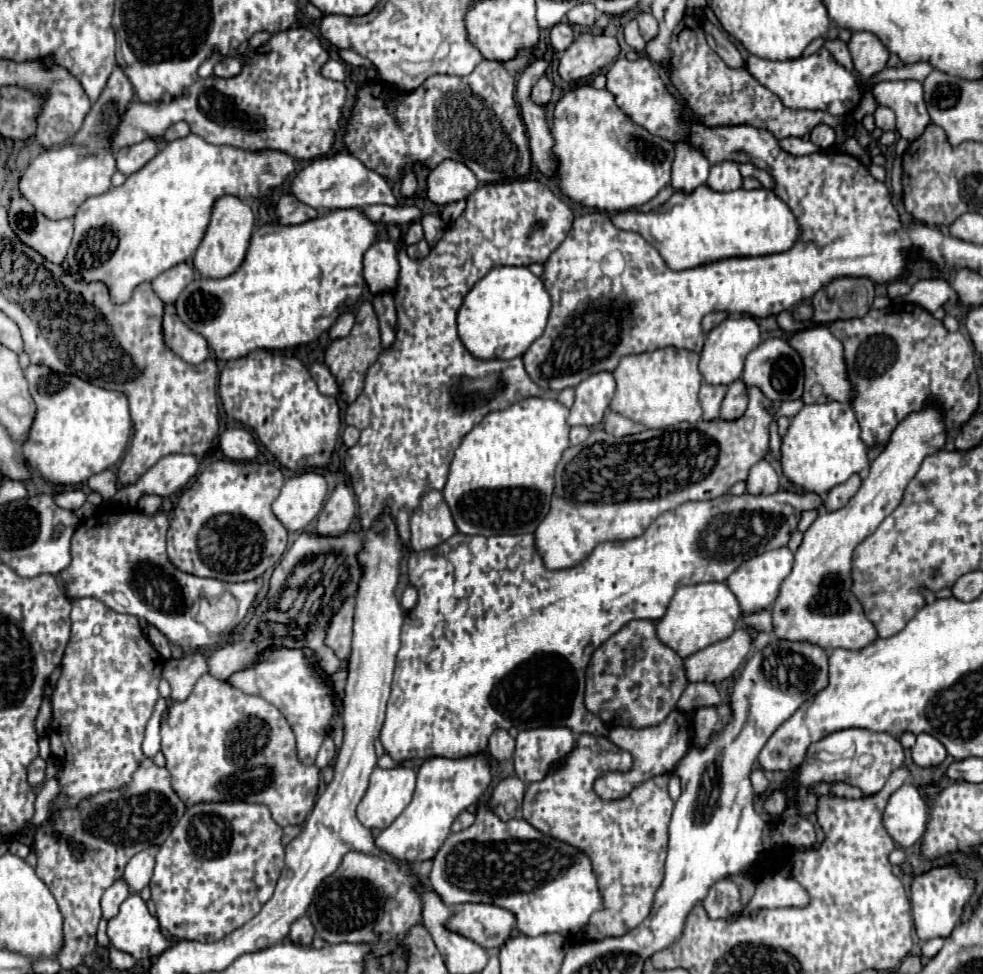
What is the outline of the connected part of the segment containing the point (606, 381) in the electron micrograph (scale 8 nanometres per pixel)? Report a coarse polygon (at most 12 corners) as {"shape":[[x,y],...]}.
{"shape":[[600,371],[576,387],[568,425],[600,425],[616,383]]}

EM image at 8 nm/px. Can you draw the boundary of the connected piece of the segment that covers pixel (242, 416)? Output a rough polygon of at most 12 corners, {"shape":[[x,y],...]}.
{"shape":[[298,357],[228,361],[226,415],[290,471],[330,467],[342,427]]}

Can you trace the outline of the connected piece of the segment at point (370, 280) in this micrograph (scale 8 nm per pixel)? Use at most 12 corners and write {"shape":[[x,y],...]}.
{"shape":[[376,241],[364,257],[364,279],[374,295],[396,293],[398,251]]}

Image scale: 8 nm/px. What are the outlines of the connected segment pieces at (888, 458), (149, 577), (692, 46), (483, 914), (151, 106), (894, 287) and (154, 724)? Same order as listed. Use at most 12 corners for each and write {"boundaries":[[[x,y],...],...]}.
{"boundaries":[[[910,413],[860,491],[820,511],[772,605],[774,635],[862,649],[852,553],[946,441]],[[100,509],[74,531],[58,575],[174,645],[216,645],[200,597],[238,597],[262,581],[178,571],[168,517]],[[690,17],[664,73],[706,125],[746,123],[776,139],[826,123],[836,147],[878,107],[792,111],[744,67],[728,67]],[[466,903],[450,929],[484,949],[510,939],[516,915],[488,903]],[[306,27],[230,79],[130,103],[114,151],[178,121],[214,145],[298,161],[342,139],[348,89]],[[902,279],[888,283],[888,297],[898,299],[910,291]],[[166,701],[156,703],[152,719],[146,725],[142,751],[154,757],[160,751],[160,721]]]}

